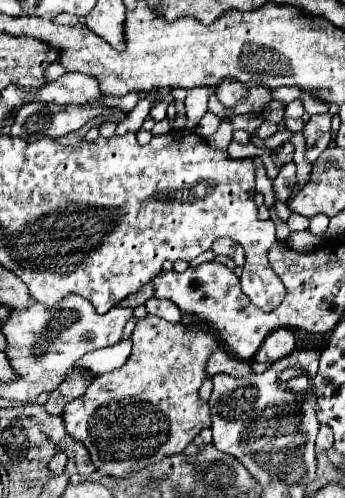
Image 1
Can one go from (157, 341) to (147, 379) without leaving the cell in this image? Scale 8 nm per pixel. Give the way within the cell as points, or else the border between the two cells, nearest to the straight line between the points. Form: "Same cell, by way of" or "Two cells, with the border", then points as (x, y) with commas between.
Same cell, by way of (151, 360)

